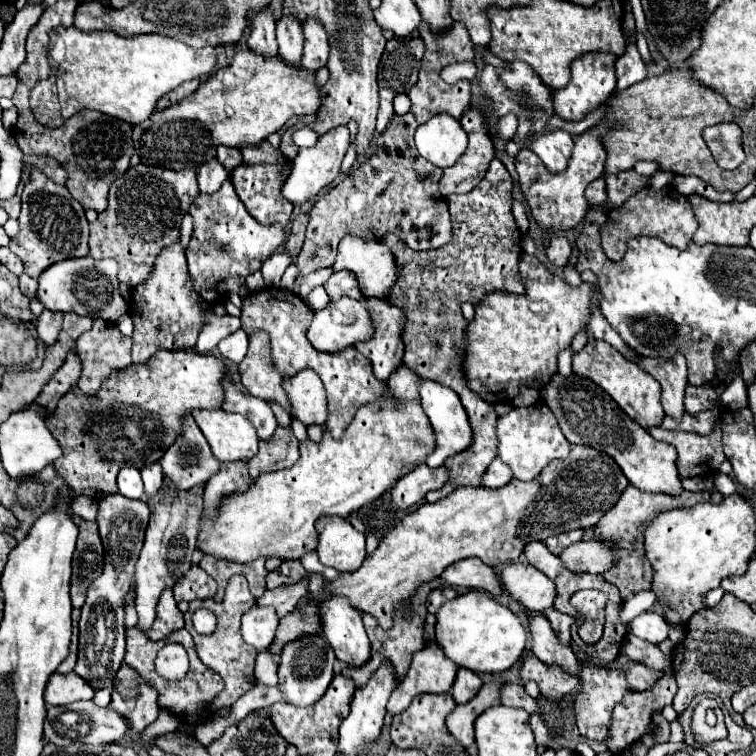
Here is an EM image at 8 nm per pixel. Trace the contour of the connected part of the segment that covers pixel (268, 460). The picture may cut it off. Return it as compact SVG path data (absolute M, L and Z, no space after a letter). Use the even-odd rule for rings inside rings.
M277 427L277 433L275 433L271 439L259 441L259 453L247 463L251 481L257 479L263 471L279 471L279 469L291 467L297 459L299 459L299 441L293 437L291 427Z

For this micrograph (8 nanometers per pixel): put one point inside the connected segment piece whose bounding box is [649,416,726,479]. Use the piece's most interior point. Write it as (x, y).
(698, 455)

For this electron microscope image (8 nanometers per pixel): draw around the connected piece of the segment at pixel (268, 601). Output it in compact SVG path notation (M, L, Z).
M309 575L293 587L277 587L271 591L267 589L263 593L263 597L257 599L257 605L271 605L271 607L275 607L279 617L285 617L291 611L295 611L299 601L307 595L307 585L309 585Z

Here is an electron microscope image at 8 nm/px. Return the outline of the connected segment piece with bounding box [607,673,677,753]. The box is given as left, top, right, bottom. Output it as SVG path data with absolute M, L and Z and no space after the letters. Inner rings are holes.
M665 673L663 679L655 683L655 687L639 693L629 691L625 699L613 709L611 721L611 739L607 739L607 747L611 753L623 751L633 741L649 731L651 715L661 711L665 705L671 705L677 691L677 681L671 673Z

